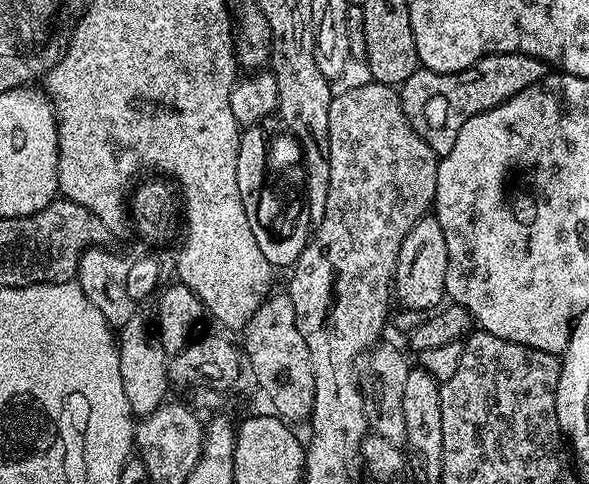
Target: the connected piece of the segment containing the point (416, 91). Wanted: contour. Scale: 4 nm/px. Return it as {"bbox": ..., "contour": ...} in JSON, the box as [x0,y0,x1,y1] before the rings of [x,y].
{"bbox":[398,53,549,155],"contour":[[[492,53],[461,73],[439,73],[417,67],[414,75],[399,86],[398,92],[406,119],[414,131],[426,139],[437,155],[443,155],[454,147],[454,139],[458,139],[458,131],[462,131],[466,119],[498,107],[506,99],[518,95],[518,91],[541,81],[549,72],[544,62],[525,53]]]}

